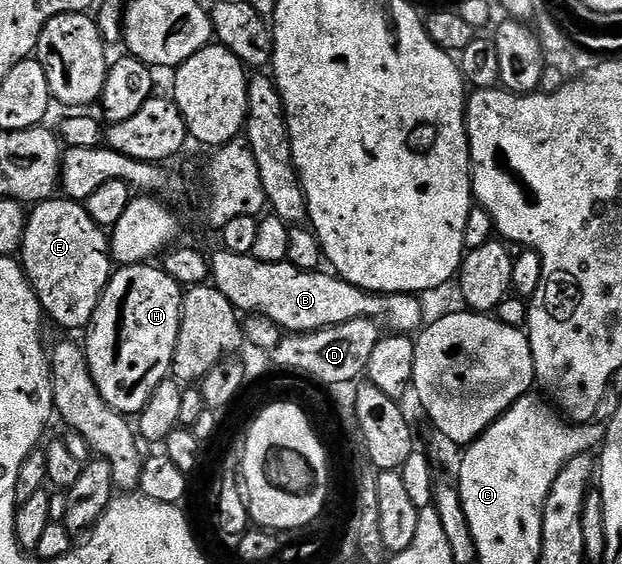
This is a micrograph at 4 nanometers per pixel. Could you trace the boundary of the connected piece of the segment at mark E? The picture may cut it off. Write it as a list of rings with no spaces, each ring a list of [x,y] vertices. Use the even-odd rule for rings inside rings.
[[[54,198],[51,200],[44,200],[41,204],[32,205],[31,211],[28,213],[29,221],[25,227],[25,233],[23,234],[23,242],[21,243],[21,251],[19,253],[19,263],[22,268],[25,269],[25,276],[29,279],[29,284],[35,290],[35,294],[39,298],[41,303],[42,313],[46,317],[49,316],[58,324],[61,328],[66,328],[66,333],[77,334],[85,330],[91,322],[92,314],[95,313],[95,308],[99,305],[100,296],[103,294],[105,288],[108,285],[109,277],[113,275],[115,271],[115,261],[111,255],[111,240],[107,235],[106,229],[101,228],[91,218],[91,214],[85,209],[84,203],[68,198]]]

